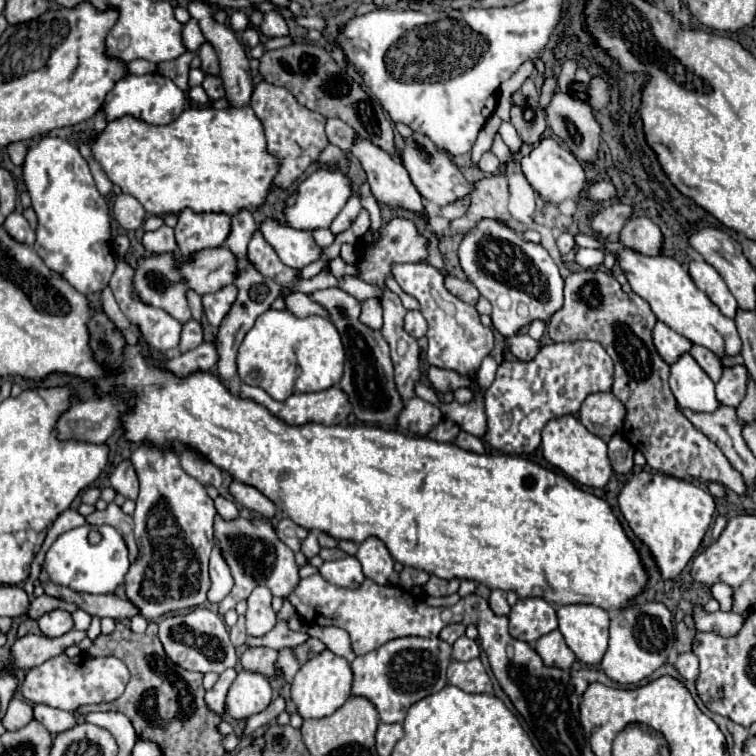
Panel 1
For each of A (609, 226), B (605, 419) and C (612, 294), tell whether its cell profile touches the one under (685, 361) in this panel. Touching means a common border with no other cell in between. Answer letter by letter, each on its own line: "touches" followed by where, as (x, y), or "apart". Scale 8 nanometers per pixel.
A: apart
B: apart
C: touches (669, 386)

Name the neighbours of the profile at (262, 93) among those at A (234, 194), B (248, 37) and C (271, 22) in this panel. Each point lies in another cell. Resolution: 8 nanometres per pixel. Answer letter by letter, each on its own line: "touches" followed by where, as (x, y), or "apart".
A: touches (265, 144)
B: apart
C: apart

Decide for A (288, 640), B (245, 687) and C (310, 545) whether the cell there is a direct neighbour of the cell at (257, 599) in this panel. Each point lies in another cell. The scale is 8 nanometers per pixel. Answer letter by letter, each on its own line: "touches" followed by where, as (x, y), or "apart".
A: touches (263, 634)
B: apart
C: apart

